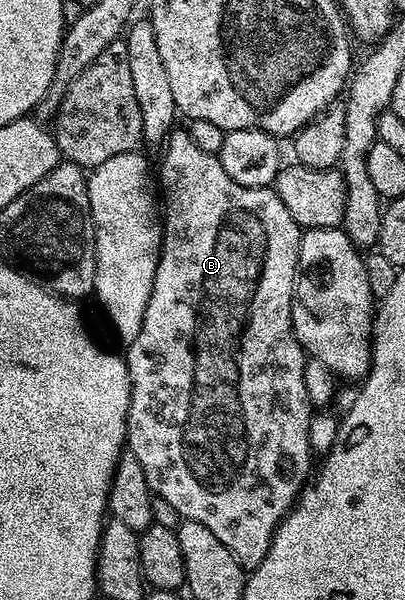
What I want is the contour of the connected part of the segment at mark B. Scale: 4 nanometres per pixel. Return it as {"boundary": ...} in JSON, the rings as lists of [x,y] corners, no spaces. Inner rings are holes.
{"boundary":[[[179,127],[168,134],[163,151],[163,162],[157,165],[157,185],[161,190],[163,250],[159,252],[157,275],[153,279],[153,291],[149,295],[149,303],[145,307],[145,315],[141,319],[141,331],[137,331],[137,339],[129,342],[126,346],[127,353],[125,352],[127,370],[129,371],[129,379],[131,380],[131,402],[129,403],[129,411],[127,412],[126,448],[135,456],[137,463],[141,463],[141,471],[145,471],[145,479],[149,483],[149,487],[154,496],[165,499],[165,503],[171,504],[172,507],[177,507],[177,511],[182,520],[205,523],[205,527],[209,527],[209,531],[213,531],[213,535],[217,535],[217,539],[221,539],[221,543],[225,543],[225,547],[229,547],[231,554],[243,564],[244,570],[250,571],[259,566],[261,559],[265,559],[265,555],[271,546],[271,540],[275,534],[276,527],[283,522],[283,518],[287,516],[291,506],[299,500],[299,494],[303,492],[313,473],[313,465],[311,469],[313,454],[309,447],[309,423],[313,416],[313,406],[309,395],[305,391],[305,367],[307,366],[308,358],[305,356],[302,347],[297,343],[295,332],[291,326],[291,300],[295,294],[295,268],[299,262],[299,238],[301,236],[301,230],[299,224],[289,215],[285,203],[281,203],[281,199],[275,193],[274,188],[258,189],[257,187],[241,187],[241,183],[233,183],[233,179],[229,179],[229,175],[225,175],[225,167],[221,167],[218,156],[209,151],[201,151],[201,147],[197,147],[197,143],[191,141],[191,136],[187,133],[186,128]]]}

